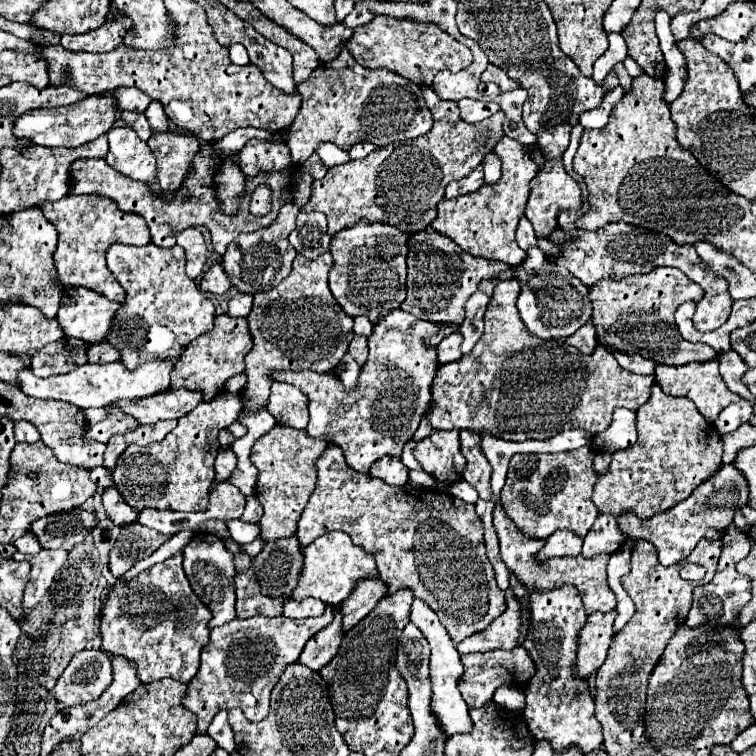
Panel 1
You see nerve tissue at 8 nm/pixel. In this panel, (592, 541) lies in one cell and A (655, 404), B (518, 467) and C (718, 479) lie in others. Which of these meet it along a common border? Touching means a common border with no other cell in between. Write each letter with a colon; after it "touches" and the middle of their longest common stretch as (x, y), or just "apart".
A: touches (608, 515)
B: touches (591, 526)
C: touches (620, 528)

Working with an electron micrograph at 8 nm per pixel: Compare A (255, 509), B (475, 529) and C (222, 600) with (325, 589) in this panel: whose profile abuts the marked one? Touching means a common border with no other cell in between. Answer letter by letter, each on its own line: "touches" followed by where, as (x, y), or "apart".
A: apart
B: touches (352, 542)
C: apart

